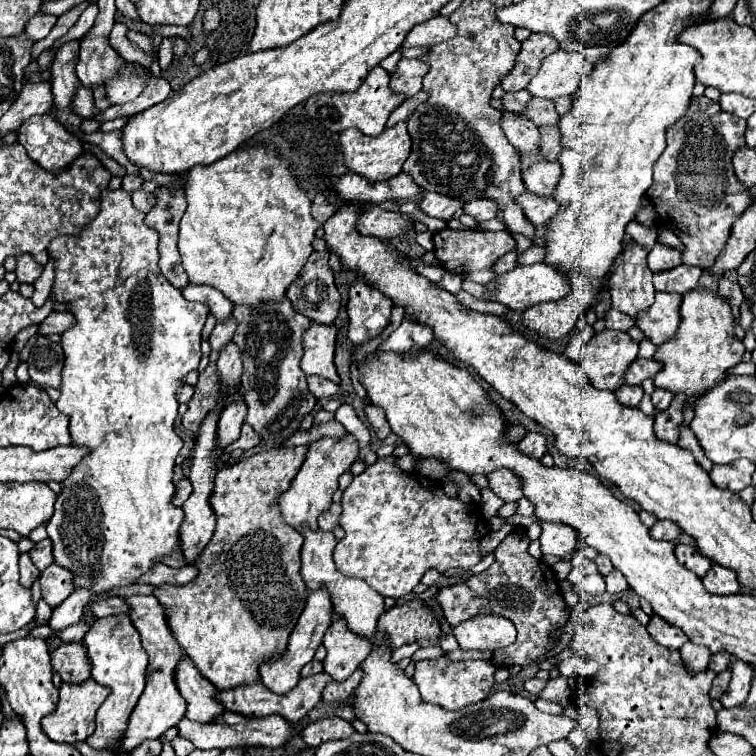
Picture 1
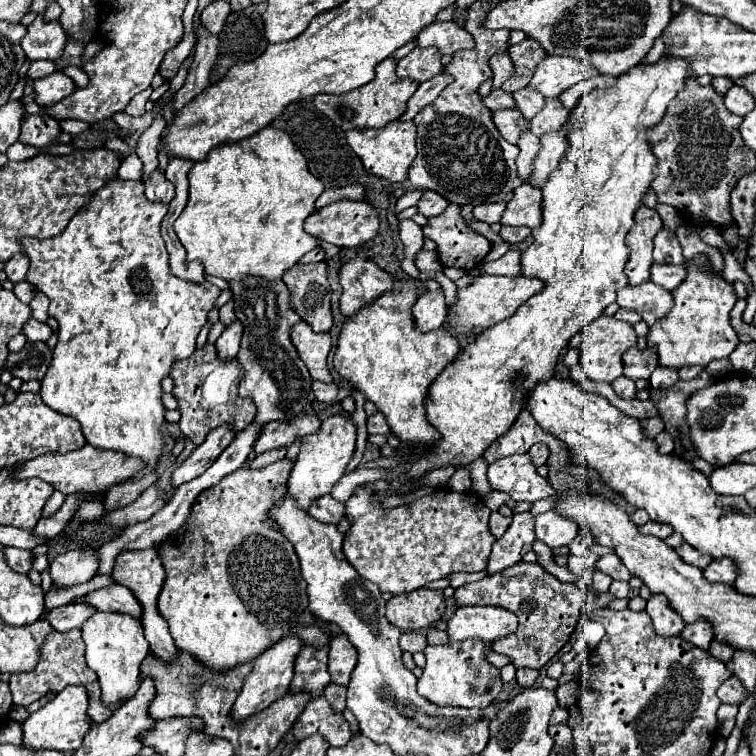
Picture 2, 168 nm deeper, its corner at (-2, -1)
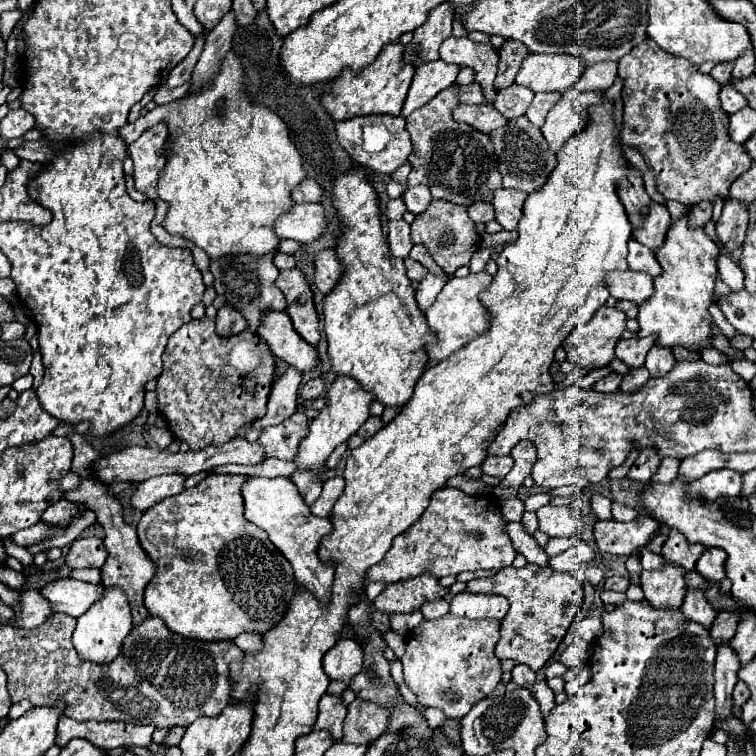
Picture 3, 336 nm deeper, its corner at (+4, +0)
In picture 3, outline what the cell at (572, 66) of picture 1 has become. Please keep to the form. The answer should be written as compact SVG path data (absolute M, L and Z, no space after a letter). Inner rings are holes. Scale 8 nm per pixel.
M529 54L515 84L527 86L533 92L565 92L583 72L583 60L571 54Z

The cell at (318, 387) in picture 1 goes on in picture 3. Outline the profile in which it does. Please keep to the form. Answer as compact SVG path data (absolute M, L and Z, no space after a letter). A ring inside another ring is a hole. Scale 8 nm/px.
M321 378L309 380L307 384L301 386L301 398L303 400L315 400L321 396L321 392L323 392L323 380Z

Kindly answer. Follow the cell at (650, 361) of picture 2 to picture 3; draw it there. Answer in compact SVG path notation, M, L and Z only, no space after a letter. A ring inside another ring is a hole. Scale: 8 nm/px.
M655 336L647 338L631 338L631 340L619 340L615 346L615 356L625 362L629 368L641 368L645 364L647 352L653 348Z

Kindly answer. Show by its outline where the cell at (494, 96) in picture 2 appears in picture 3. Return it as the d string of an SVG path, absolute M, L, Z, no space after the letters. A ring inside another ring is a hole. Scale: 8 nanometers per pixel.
M479 84L461 86L459 102L463 102L463 104L485 104L485 94L483 94L483 90L481 90Z

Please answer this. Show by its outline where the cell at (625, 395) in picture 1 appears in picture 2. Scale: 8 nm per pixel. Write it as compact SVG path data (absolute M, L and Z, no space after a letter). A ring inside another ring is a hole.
M621 377L621 379L615 379L611 385L613 385L613 389L615 389L615 393L617 393L619 397L623 397L623 399L635 399L637 387L635 387L635 383L633 383L631 379Z

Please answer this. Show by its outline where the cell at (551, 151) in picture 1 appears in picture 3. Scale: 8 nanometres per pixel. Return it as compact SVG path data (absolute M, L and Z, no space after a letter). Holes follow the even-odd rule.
M549 92L549 94L535 94L535 98L533 98L533 102L531 102L531 106L527 108L527 112L525 112L525 116L529 118L529 122L533 124L533 126L537 126L537 128L541 128L543 126L543 122L545 122L545 116L547 116L547 112L559 102L559 98L561 98L561 94L559 92Z

